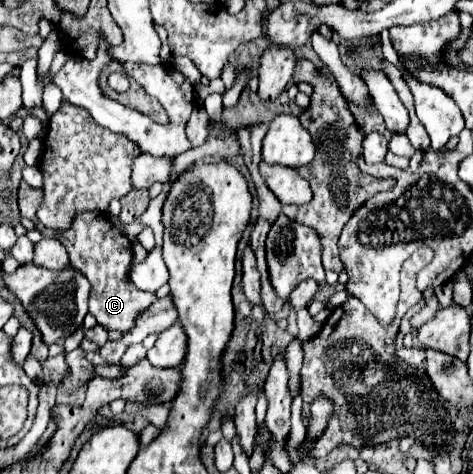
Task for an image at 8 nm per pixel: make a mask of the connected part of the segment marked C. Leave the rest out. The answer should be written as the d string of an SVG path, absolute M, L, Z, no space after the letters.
M26 181L20 183L18 191L18 205L22 217L28 217L36 223L36 227L46 237L56 237L64 243L70 255L70 263L74 269L84 273L88 281L92 283L90 293L90 313L96 317L100 325L106 329L118 329L118 331L130 331L136 325L136 319L140 313L144 313L158 297L156 293L144 293L134 287L130 281L130 263L132 263L132 243L130 239L114 225L110 219L100 211L84 211L84 215L78 215L74 219L74 229L56 231L50 227L40 225L36 219L36 211L42 205L42 189L30 187Z

